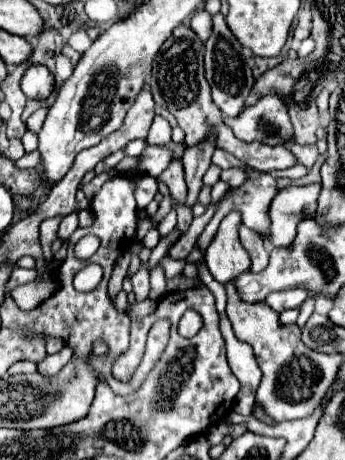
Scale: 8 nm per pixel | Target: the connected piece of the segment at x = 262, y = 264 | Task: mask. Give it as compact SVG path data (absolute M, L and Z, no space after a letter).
M241 226L239 228L239 236L241 236L241 244L243 248L249 252L251 256L251 272L261 272L267 268L269 264L269 248L263 240L261 234L253 232L251 228L247 226Z

